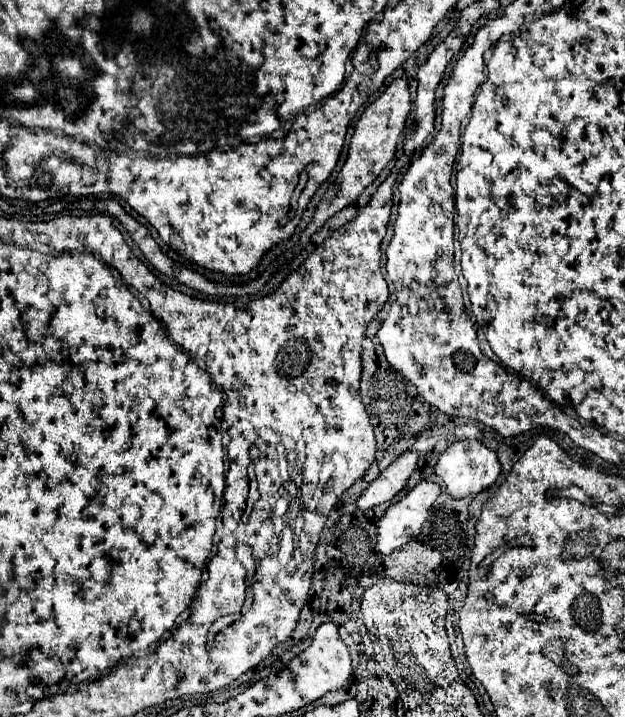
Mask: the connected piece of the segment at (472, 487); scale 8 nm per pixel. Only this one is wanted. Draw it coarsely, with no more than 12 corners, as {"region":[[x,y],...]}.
{"region":[[457,441],[435,473],[451,497],[481,493],[501,473],[495,451]]}

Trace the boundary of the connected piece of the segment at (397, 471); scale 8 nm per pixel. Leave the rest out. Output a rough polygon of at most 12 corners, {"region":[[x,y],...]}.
{"region":[[405,451],[359,497],[359,509],[391,501],[417,467]]}

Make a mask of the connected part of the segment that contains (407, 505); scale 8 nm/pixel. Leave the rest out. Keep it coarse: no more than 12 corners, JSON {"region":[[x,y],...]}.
{"region":[[421,481],[385,511],[377,549],[391,555],[421,533],[439,495]]}

